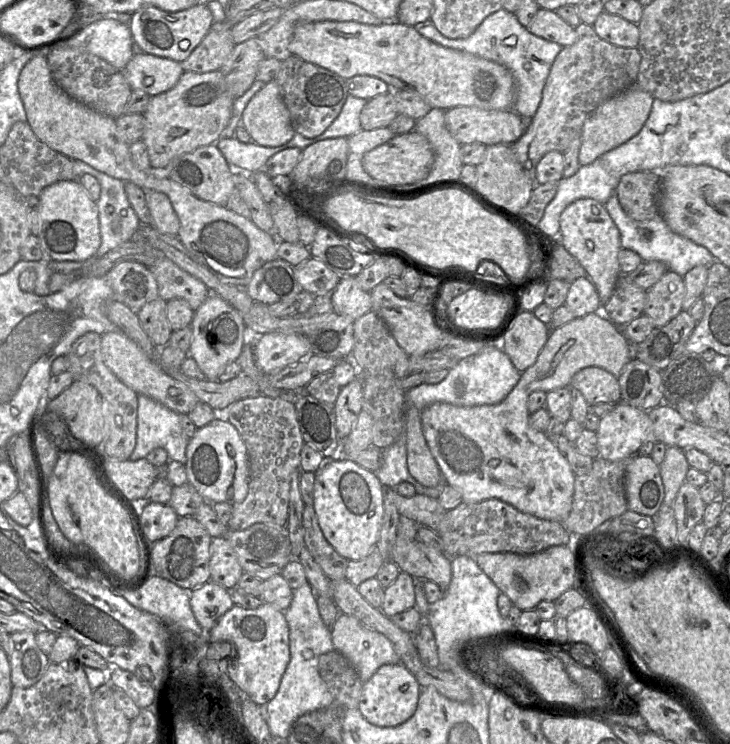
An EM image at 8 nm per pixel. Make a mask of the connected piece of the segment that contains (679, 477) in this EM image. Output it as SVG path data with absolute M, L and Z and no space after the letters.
M675 446L667 447L664 460L659 465L664 487L661 507L672 507L681 485L685 482L689 467L684 450Z

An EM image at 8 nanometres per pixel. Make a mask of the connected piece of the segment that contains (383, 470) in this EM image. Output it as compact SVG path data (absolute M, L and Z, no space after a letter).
M405 433L403 438L398 439L388 448L382 450L382 463L375 474L385 489L395 489L400 483L409 482L415 487L417 493L437 500L443 490L443 486L446 484L425 487L411 476L407 467Z

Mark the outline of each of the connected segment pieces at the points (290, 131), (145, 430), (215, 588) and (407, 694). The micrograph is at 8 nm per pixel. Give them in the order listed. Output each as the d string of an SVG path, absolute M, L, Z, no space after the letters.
M276 81L266 83L248 102L242 123L253 143L264 147L278 147L295 135L290 113Z
M138 394L137 437L131 461L146 458L155 448L164 448L170 461L185 465L189 442L180 422L180 414L153 400Z
M213 581L196 587L191 592L192 612L205 632L209 632L233 605L231 591Z
M385 664L363 683L358 709L363 717L375 726L397 726L406 722L415 713L421 688L416 678L403 664Z

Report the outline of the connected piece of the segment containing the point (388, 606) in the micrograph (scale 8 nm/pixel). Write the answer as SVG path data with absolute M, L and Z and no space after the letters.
M405 572L399 573L396 580L384 589L381 611L388 617L415 606L416 579Z

